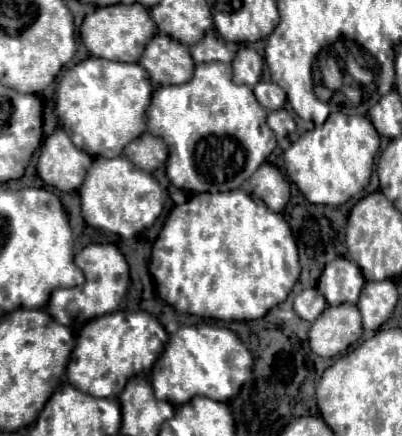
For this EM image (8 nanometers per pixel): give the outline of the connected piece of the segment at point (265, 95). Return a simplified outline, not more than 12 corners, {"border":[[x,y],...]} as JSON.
{"border":[[273,82],[253,88],[259,104],[279,110],[285,104],[285,90]]}

